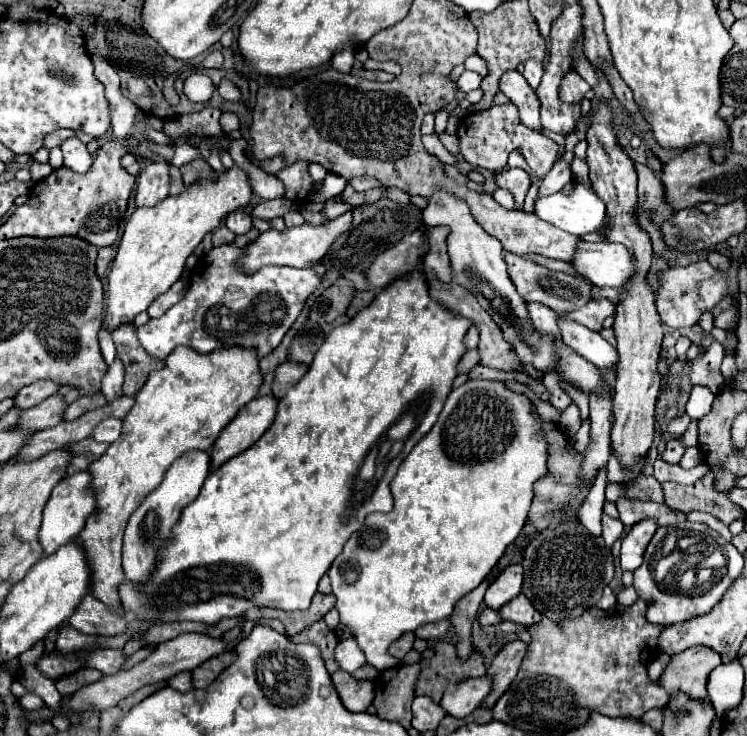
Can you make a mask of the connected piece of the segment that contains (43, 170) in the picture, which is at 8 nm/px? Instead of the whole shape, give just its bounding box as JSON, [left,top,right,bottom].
[31,162,53,182]

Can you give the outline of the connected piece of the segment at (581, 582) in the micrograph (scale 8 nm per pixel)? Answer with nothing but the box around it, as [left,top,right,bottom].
[523,522,613,622]

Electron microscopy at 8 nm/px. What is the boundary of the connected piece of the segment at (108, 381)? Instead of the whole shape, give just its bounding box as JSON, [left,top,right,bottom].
[101,358,125,402]

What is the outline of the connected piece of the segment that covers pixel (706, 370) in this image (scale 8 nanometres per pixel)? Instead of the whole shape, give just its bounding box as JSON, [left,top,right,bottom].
[687,340,731,394]

